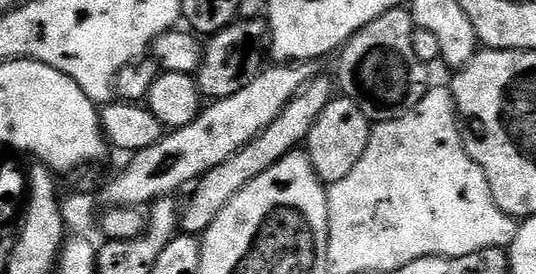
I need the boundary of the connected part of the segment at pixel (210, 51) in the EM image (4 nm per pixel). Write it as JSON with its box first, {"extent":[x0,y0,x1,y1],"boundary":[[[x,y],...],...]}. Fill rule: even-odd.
{"extent":[195,18,270,101],"boundary":[[[263,18],[240,19],[233,21],[228,27],[217,31],[203,44],[204,56],[200,62],[200,68],[196,70],[195,81],[200,86],[201,96],[205,100],[215,101],[234,97],[238,89],[242,89],[245,83],[260,74],[262,62],[260,63],[260,50],[265,50],[266,40],[270,32],[268,24]]]}

